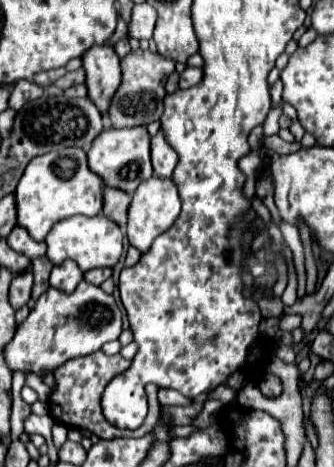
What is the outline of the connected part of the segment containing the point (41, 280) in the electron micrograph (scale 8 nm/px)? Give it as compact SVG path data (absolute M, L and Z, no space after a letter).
M38 257L32 261L32 271L34 271L34 287L32 287L32 299L40 297L50 285L48 285L48 275L52 271L52 261L48 257Z

